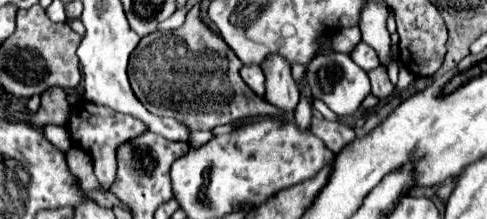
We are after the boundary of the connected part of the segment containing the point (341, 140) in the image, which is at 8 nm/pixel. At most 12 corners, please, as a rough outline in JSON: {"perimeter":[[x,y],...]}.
{"perimeter":[[311,120],[311,130],[335,154],[355,138],[351,126]]}

